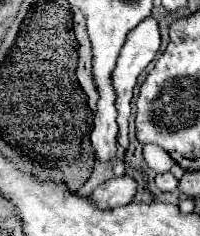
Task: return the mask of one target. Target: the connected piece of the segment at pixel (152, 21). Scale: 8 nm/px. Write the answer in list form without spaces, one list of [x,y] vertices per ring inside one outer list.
[[[147,17],[143,19],[133,31],[129,31],[127,35],[127,41],[121,49],[121,55],[117,59],[117,67],[113,71],[113,87],[117,91],[117,111],[119,111],[119,117],[117,117],[117,123],[119,123],[119,135],[117,135],[117,141],[121,143],[121,147],[129,147],[129,137],[127,137],[127,119],[131,115],[131,99],[133,99],[133,89],[137,85],[137,77],[141,75],[141,71],[155,59],[157,55],[157,49],[159,49],[159,25],[157,25],[157,19],[155,17]]]

